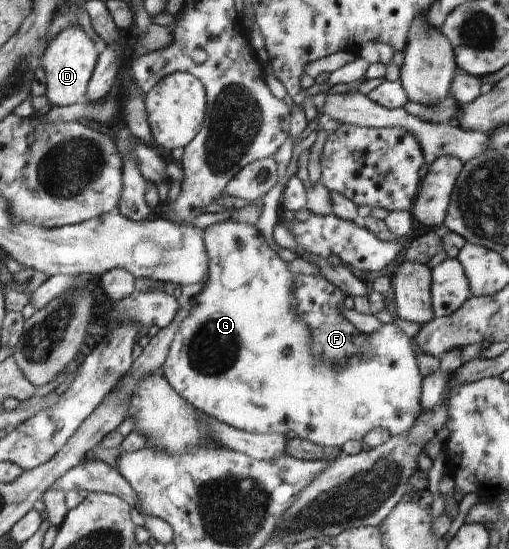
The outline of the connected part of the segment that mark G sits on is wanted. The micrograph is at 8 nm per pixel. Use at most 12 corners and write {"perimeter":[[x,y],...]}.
{"perimeter":[[254,225],[212,259],[160,370],[248,433],[329,448],[422,413],[397,324],[314,357],[294,273]]}

